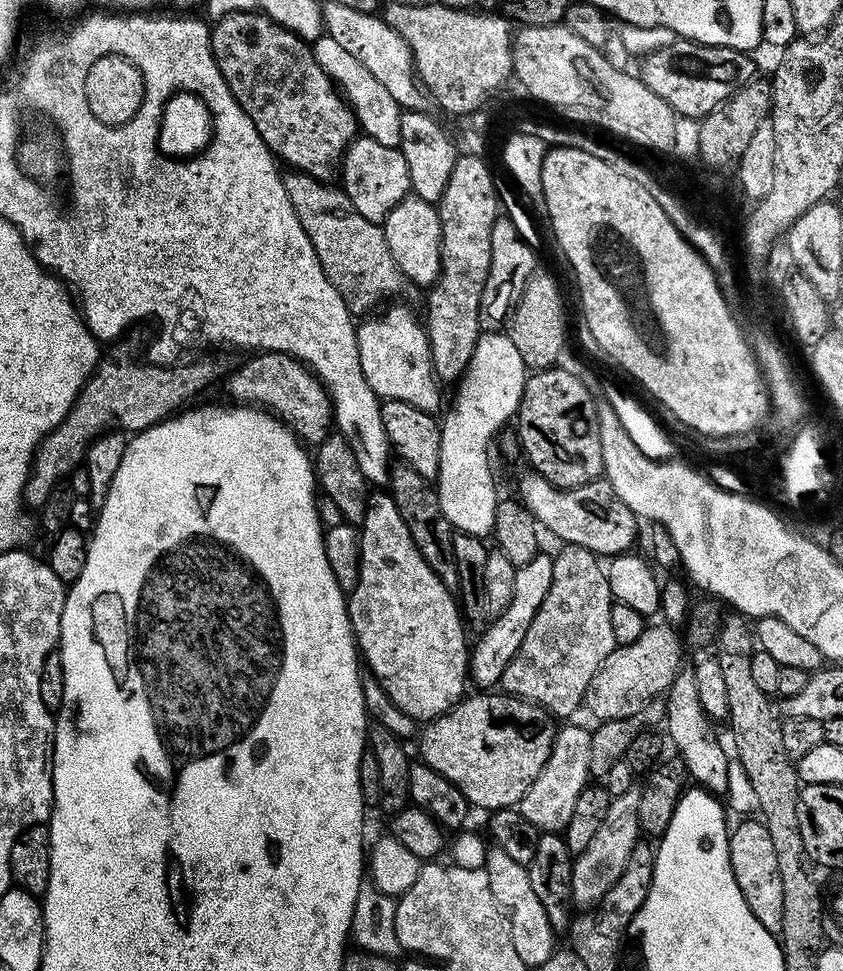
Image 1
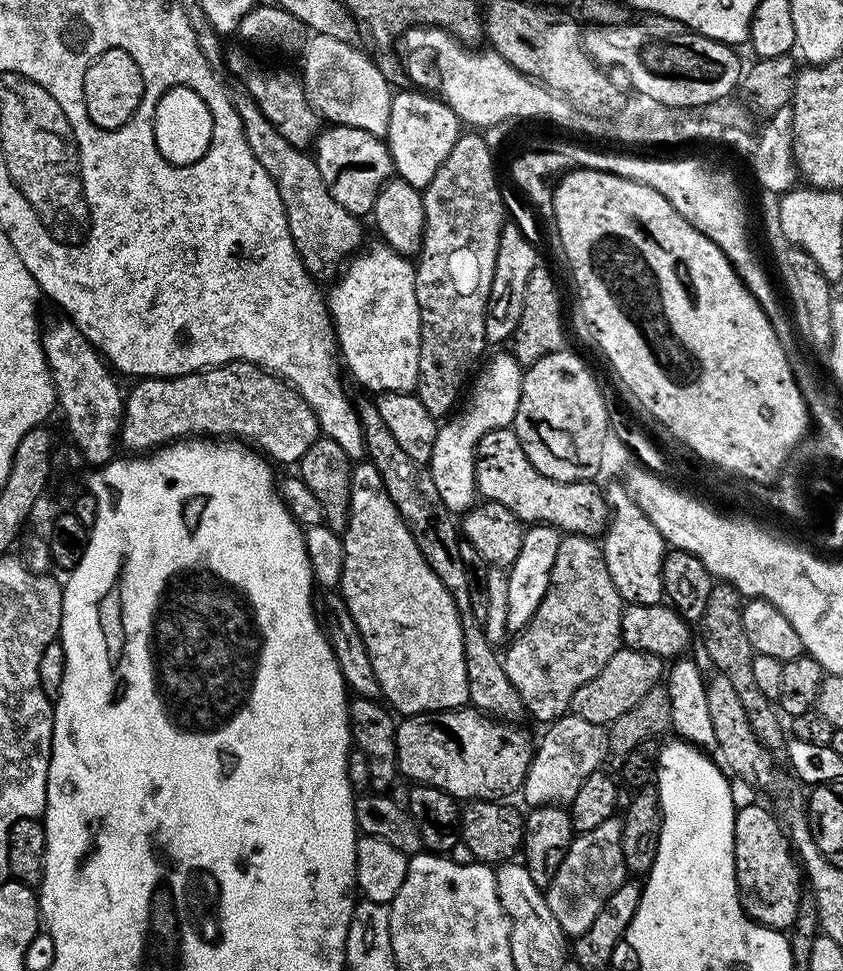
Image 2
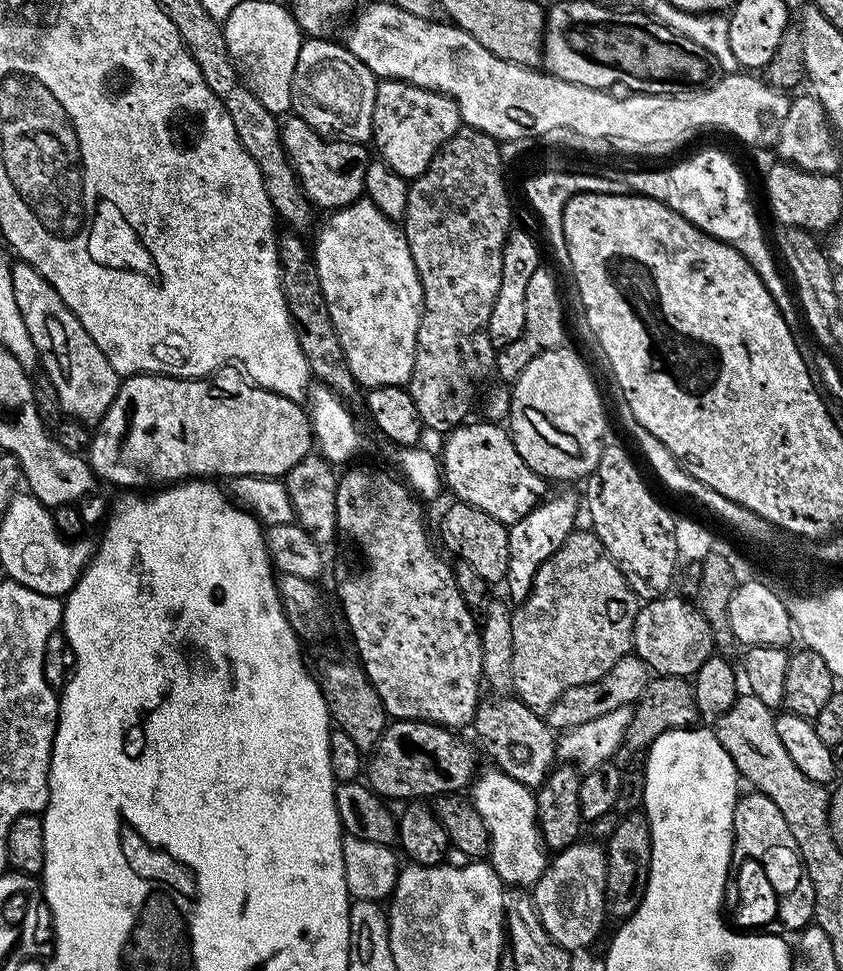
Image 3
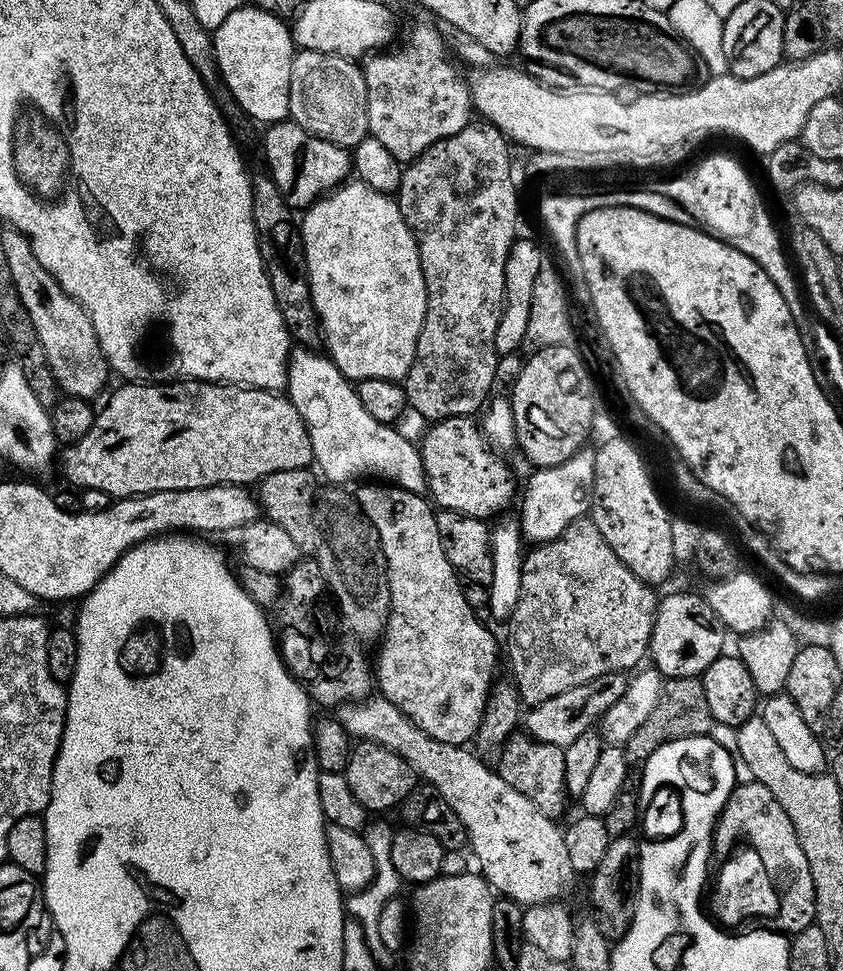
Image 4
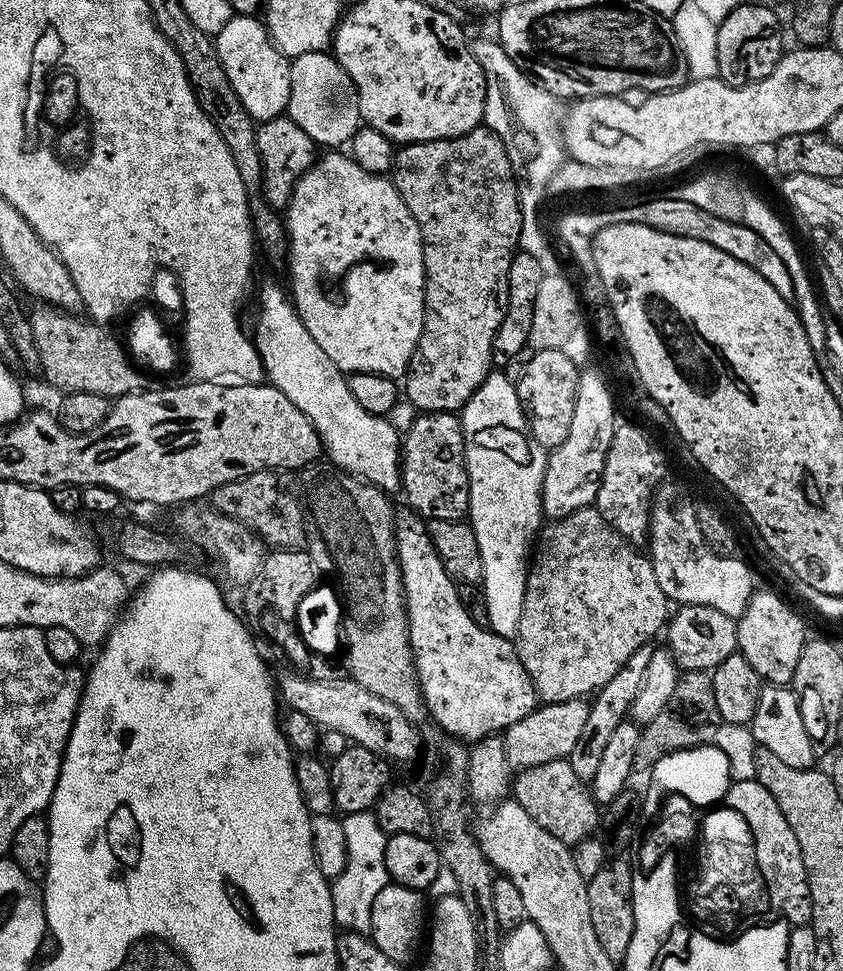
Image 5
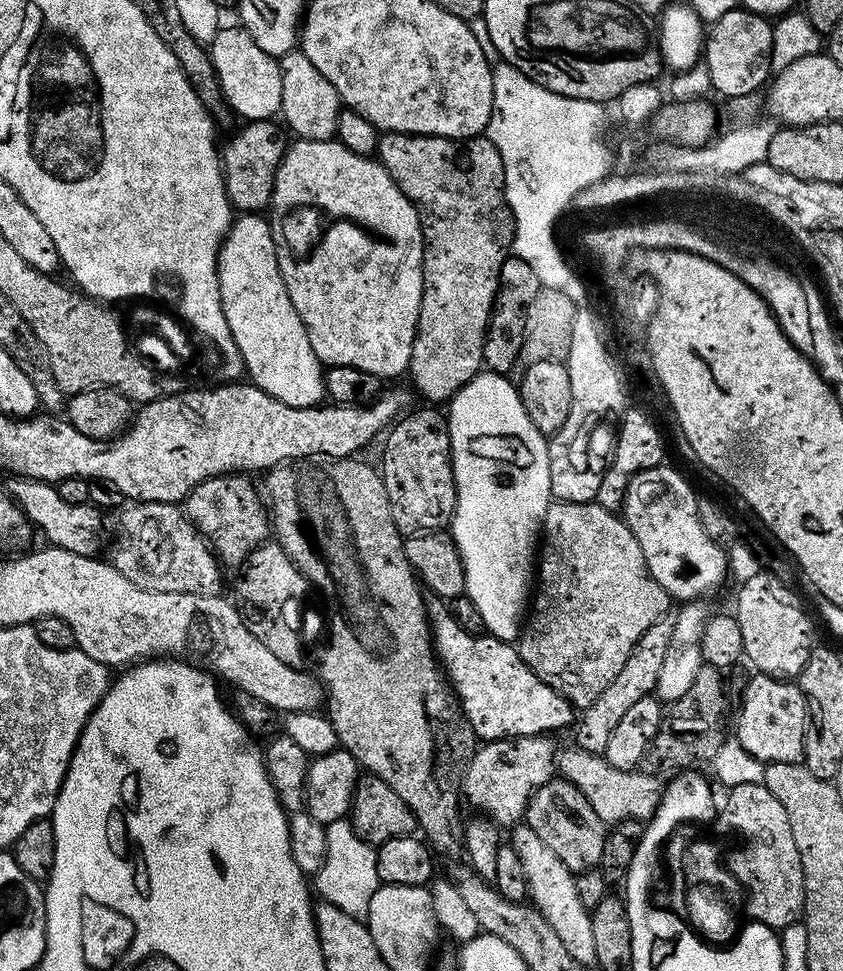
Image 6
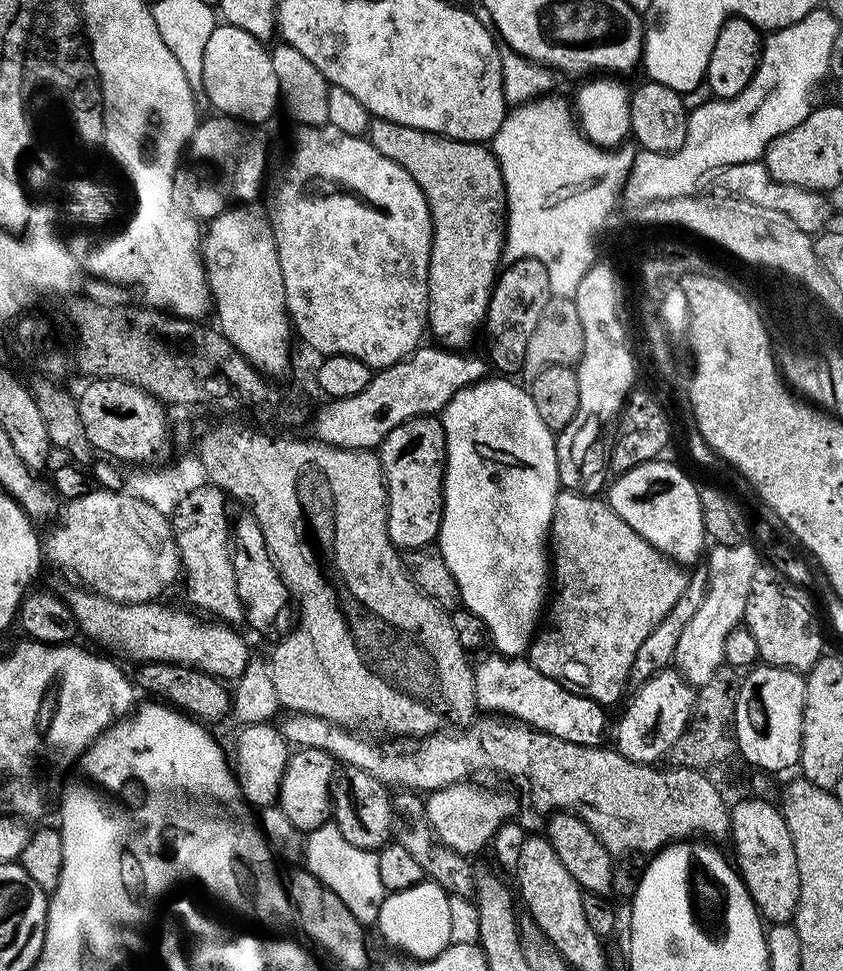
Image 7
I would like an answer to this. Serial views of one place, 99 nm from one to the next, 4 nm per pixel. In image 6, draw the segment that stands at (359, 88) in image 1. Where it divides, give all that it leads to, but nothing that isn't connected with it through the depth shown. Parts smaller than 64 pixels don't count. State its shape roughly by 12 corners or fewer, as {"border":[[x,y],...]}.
{"border":[[279,57],[293,137],[331,140],[340,95],[306,58]]}

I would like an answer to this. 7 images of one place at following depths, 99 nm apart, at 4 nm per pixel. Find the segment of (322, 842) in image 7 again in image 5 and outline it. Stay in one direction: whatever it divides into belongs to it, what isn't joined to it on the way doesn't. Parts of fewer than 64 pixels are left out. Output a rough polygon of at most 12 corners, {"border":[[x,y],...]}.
{"border":[[370,810],[341,819],[347,864],[331,883],[335,922],[369,935],[390,882],[388,834]]}

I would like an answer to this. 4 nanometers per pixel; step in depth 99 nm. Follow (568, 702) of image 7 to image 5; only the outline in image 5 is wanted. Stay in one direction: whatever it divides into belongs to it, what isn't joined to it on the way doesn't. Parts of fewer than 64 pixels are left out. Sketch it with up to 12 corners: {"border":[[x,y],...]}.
{"border":[[397,511],[408,642],[449,737],[538,707],[515,643],[480,624],[427,523]]}

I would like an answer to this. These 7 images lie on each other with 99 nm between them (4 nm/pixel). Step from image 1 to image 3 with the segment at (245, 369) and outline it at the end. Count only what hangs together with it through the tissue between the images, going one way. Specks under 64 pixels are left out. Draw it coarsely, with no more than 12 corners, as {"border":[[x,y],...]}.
{"border":[[129,376],[91,433],[140,490],[284,478],[314,448],[299,401],[211,376]]}

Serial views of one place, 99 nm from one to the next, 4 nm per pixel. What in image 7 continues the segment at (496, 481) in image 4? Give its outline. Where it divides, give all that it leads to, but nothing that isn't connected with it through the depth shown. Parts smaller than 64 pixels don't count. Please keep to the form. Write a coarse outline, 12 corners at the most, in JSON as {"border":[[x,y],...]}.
{"border":[[419,416],[378,449],[388,537],[429,547],[444,513],[444,425]]}

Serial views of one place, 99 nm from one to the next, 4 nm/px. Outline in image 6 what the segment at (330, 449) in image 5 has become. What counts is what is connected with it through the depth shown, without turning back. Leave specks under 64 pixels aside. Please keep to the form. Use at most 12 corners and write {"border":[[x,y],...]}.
{"border":[[233,219],[222,314],[247,379],[292,407],[325,399],[278,270],[271,223]]}

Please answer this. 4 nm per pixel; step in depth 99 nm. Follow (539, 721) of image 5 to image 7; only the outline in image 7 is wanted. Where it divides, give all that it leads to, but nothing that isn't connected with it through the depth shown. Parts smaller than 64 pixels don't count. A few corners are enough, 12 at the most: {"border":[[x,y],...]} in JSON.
{"border":[[461,782],[427,793],[436,839],[471,857],[516,816],[508,792]]}

